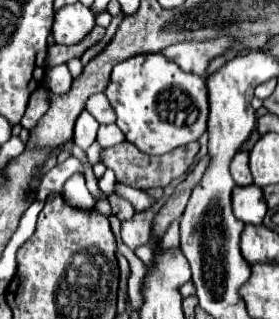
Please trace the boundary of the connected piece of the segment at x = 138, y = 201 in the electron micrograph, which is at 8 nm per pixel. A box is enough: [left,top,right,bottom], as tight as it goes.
[114,183,154,211]

